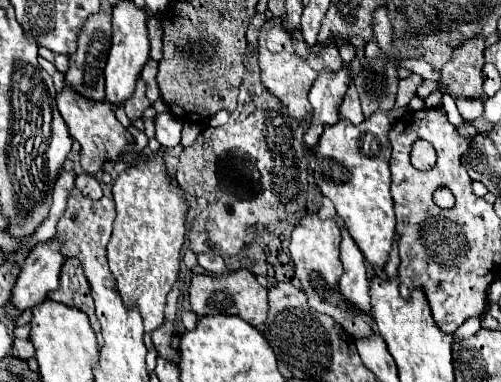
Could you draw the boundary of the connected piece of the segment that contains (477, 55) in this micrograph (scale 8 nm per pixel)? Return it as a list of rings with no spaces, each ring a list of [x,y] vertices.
[[[483,38],[461,44],[451,60],[441,68],[441,80],[423,80],[417,88],[417,96],[427,98],[431,92],[443,92],[443,88],[447,88],[453,98],[483,98],[483,50]]]

